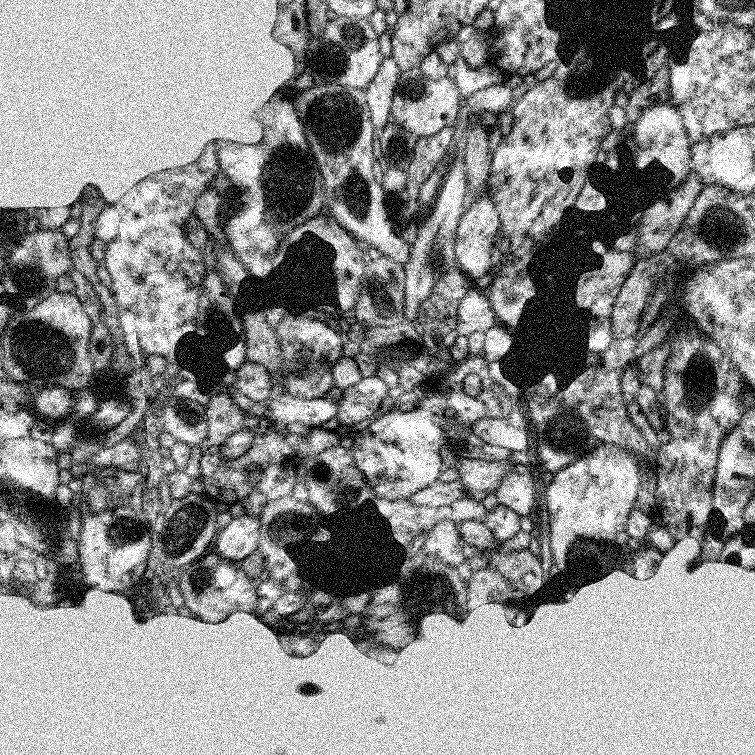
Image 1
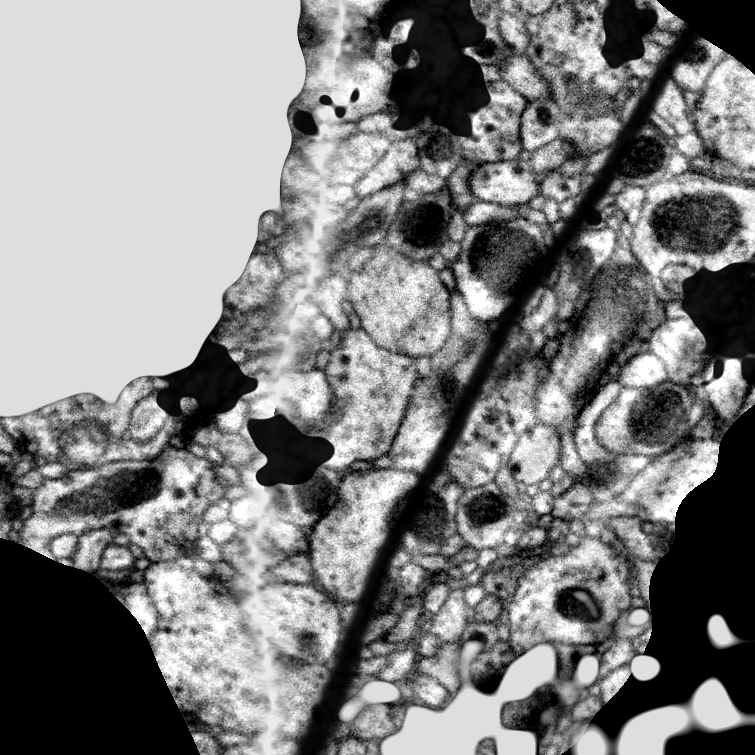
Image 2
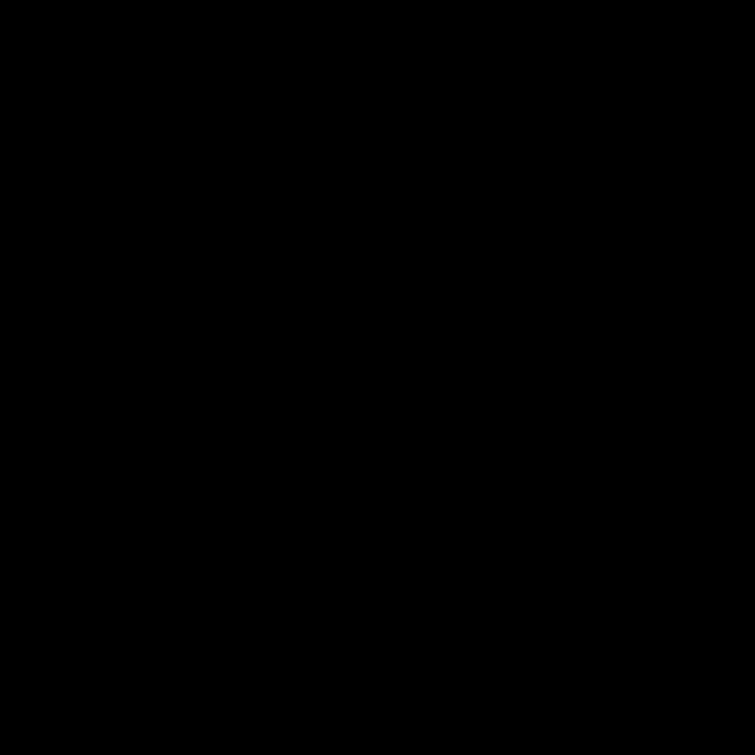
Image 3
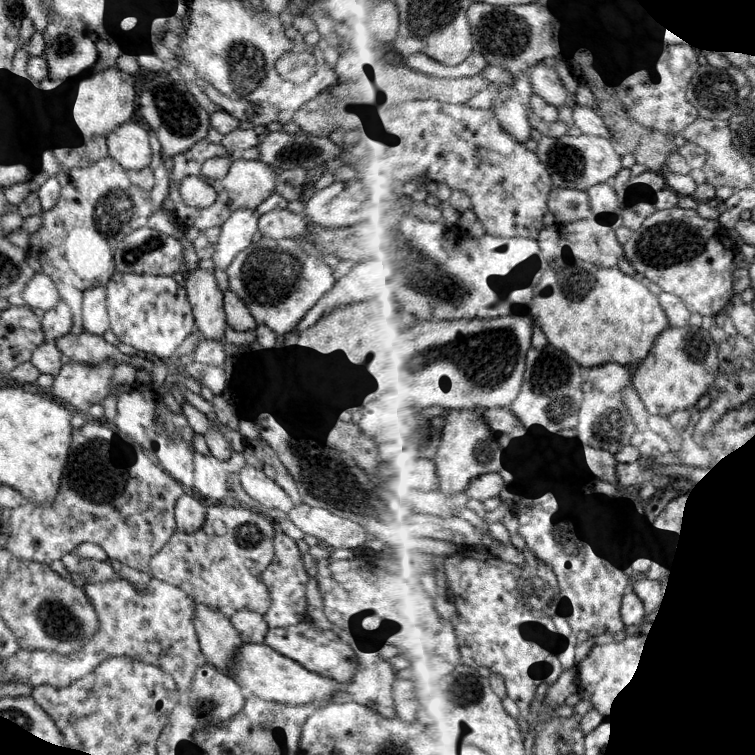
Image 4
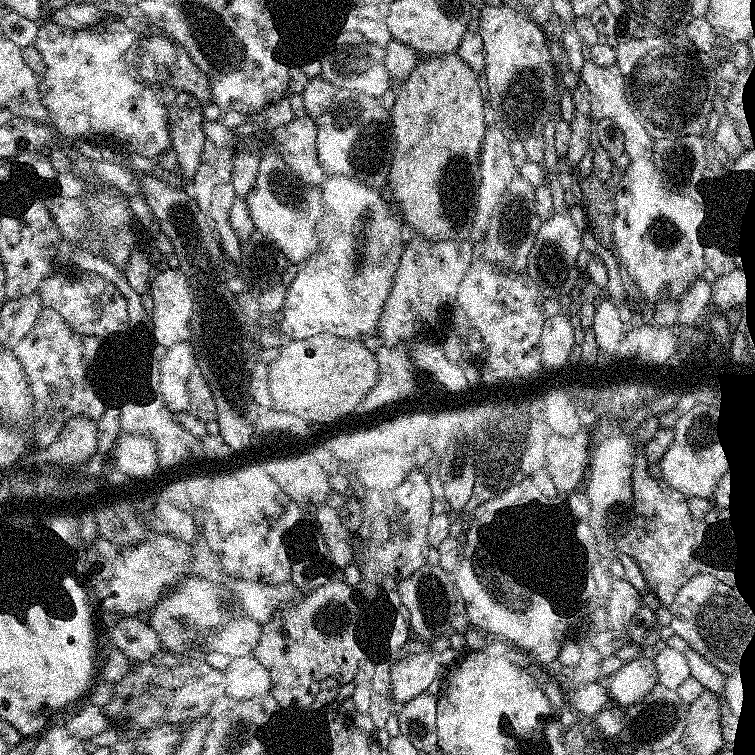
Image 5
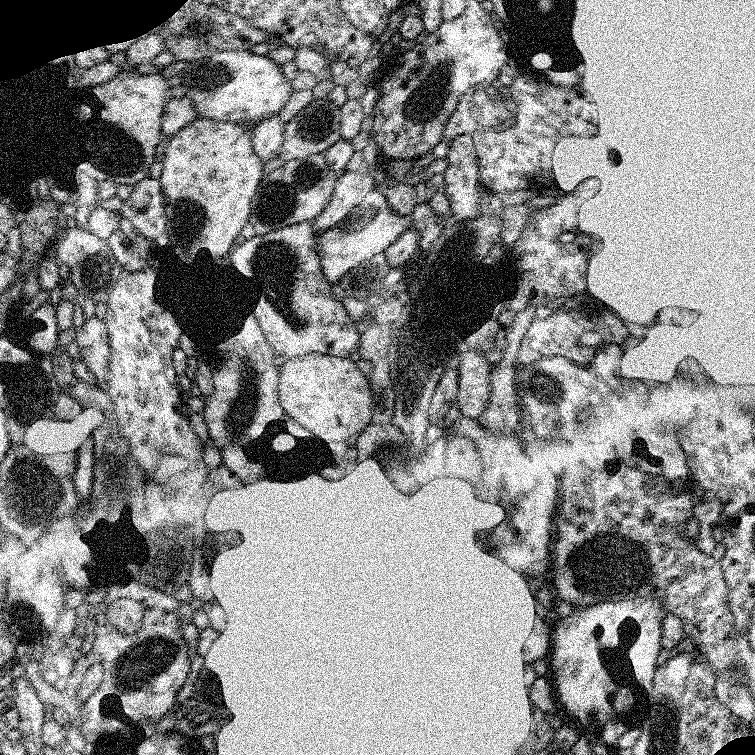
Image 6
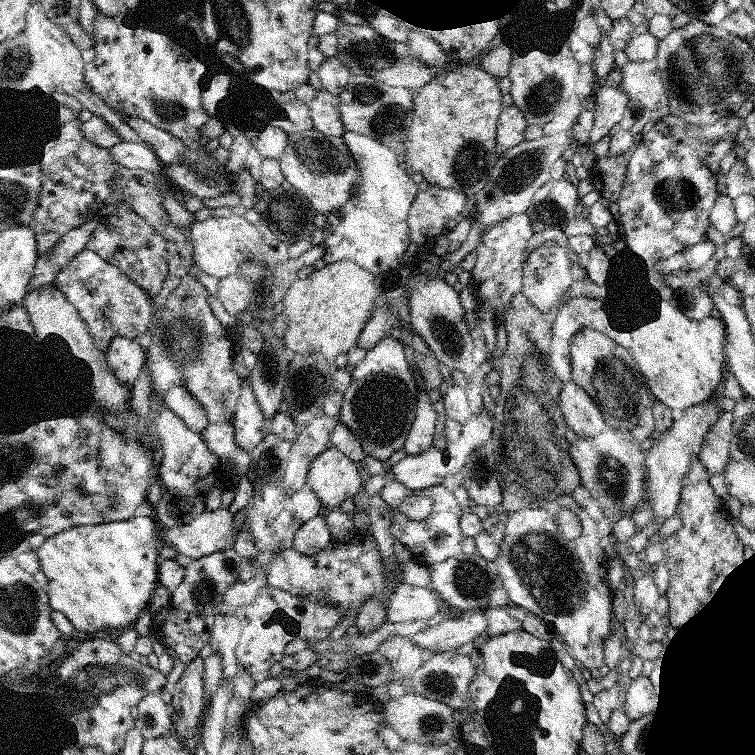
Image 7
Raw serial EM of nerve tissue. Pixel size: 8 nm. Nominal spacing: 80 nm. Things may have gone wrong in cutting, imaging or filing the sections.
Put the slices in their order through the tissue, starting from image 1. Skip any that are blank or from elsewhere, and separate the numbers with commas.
1, 4, 6, 5, 2, 7

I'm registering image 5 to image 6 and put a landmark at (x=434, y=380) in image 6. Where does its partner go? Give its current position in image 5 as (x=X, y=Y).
(x=207, y=376)

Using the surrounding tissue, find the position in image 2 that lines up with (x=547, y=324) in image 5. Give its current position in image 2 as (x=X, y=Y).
(x=511, y=469)

